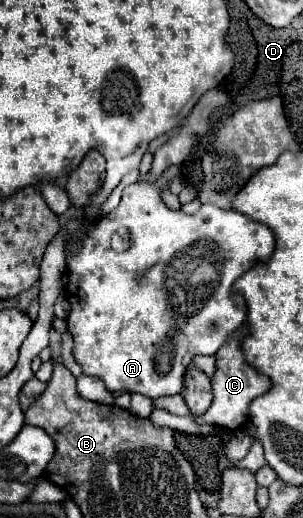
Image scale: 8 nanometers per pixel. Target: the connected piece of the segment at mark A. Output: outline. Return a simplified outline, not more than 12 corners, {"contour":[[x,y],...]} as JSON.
{"contour":[[155,184],[67,260],[73,358],[109,392],[179,394],[247,318],[275,236],[169,210]]}

